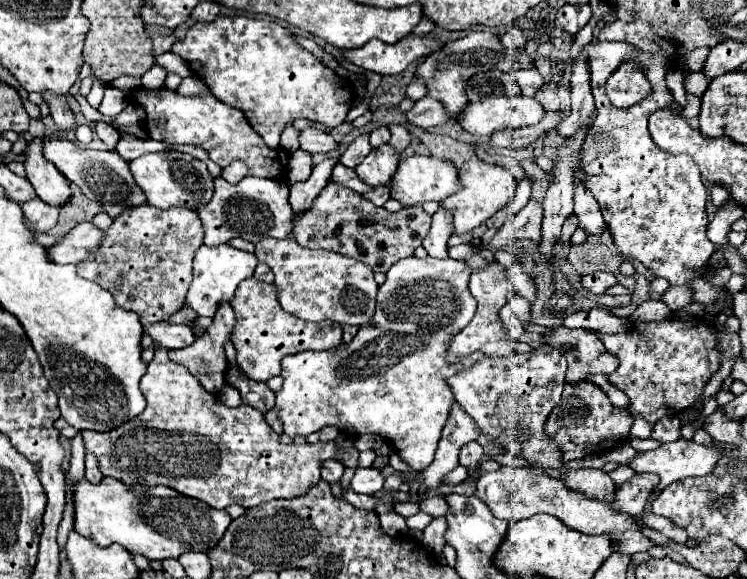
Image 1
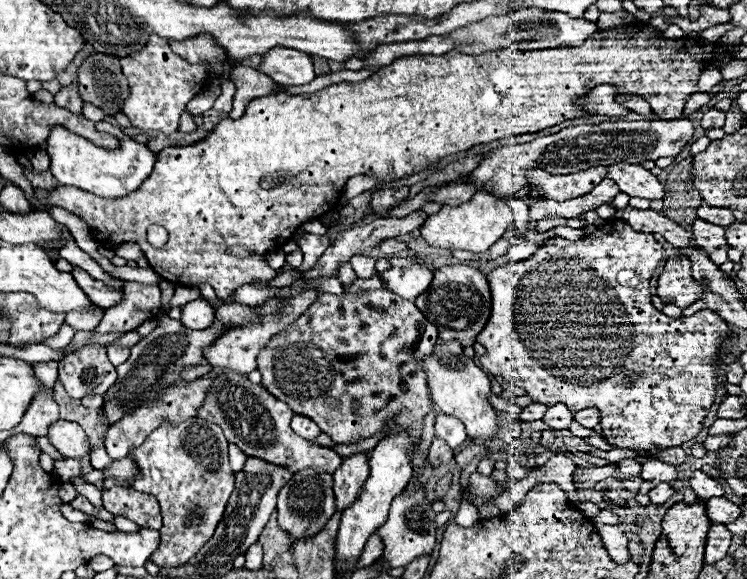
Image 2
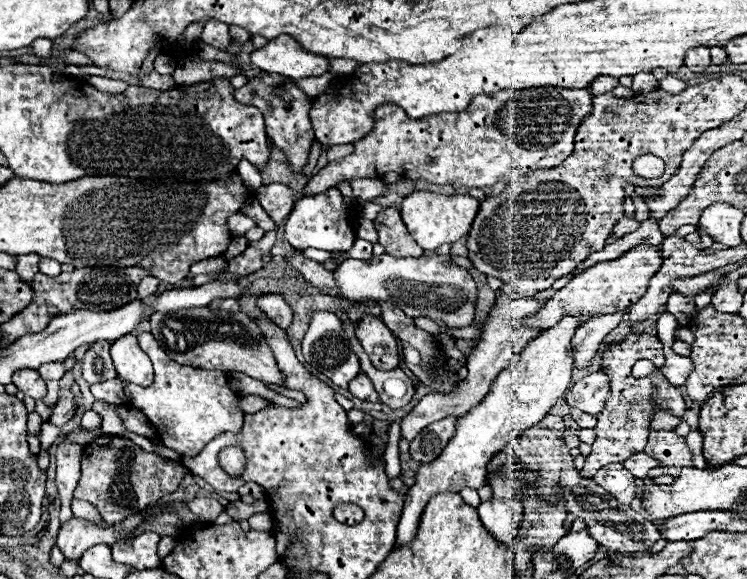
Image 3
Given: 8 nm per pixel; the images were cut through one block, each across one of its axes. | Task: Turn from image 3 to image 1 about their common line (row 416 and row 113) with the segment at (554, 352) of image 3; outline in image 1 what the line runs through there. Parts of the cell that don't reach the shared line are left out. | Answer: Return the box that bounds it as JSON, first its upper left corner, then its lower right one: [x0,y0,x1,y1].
[456,96,544,136]

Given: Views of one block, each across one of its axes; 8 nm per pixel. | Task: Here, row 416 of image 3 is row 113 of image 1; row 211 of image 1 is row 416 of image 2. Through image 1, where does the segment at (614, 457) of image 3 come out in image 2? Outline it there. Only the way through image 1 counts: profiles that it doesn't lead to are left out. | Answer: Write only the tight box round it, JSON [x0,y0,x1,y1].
[476,218,730,456]

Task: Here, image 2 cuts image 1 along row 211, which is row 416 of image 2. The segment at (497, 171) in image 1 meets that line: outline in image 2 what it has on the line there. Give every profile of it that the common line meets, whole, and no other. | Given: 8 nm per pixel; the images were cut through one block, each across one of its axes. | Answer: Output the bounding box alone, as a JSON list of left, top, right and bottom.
[422,340,500,442]

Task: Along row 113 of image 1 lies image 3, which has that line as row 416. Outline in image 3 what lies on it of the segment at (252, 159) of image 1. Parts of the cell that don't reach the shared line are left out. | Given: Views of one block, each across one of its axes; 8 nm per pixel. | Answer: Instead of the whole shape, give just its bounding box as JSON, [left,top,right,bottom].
[124,332,244,456]

